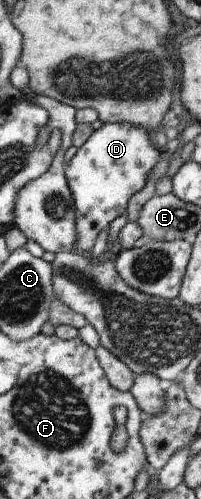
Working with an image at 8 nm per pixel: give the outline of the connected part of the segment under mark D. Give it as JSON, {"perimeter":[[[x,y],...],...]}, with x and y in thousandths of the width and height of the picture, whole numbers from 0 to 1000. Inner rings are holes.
{"perimeter":[[[617,244],[507,246],[318,329],[333,373],[373,415],[373,505],[448,505],[488,465],[632,417],[632,403],[667,385],[716,375],[746,341],[796,319],[796,309],[761,291],[756,277],[692,255]]]}

